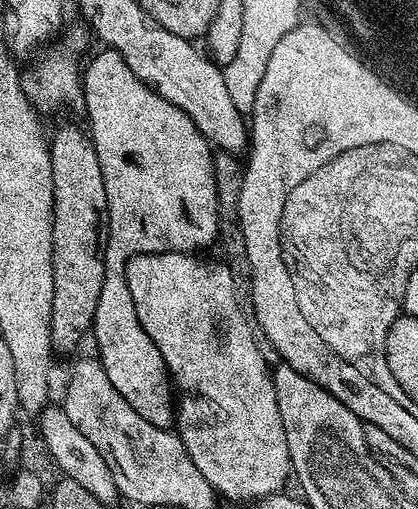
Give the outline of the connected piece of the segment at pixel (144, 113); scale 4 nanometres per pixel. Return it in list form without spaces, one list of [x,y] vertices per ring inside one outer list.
[[[105,47],[89,64],[82,68],[84,89],[83,111],[88,111],[92,123],[90,135],[98,154],[98,166],[102,166],[102,182],[106,186],[108,203],[108,245],[104,255],[102,294],[98,294],[98,310],[92,319],[91,339],[96,339],[100,365],[106,370],[114,390],[159,428],[171,429],[174,424],[174,389],[168,367],[150,334],[142,330],[136,317],[136,307],[124,277],[124,268],[132,256],[143,252],[190,252],[199,253],[199,248],[208,248],[217,243],[220,235],[220,203],[216,193],[214,174],[214,149],[208,139],[190,122],[190,118],[178,106],[166,102],[166,98],[143,84],[122,62],[122,54]]]

